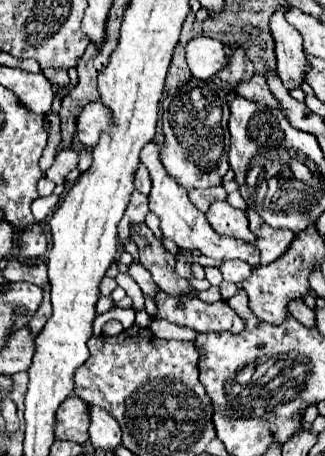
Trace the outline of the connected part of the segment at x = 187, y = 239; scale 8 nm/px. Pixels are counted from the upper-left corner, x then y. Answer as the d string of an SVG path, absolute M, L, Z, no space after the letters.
M148 143L144 147L144 151L140 153L140 161L148 167L150 171L150 177L152 177L152 191L148 195L150 199L150 211L154 211L158 217L160 217L160 229L162 229L162 235L166 239L172 239L180 249L186 249L186 251L200 251L202 255L206 257L212 257L216 261L226 261L226 259L242 259L246 261L250 267L256 267L260 263L260 253L256 249L256 245L248 243L248 241L240 241L240 239L234 239L234 237L218 237L208 221L206 221L206 215L200 213L188 199L186 191L176 185L176 181L172 181L172 177L168 177L162 161L160 161L160 147L154 145L154 143Z

